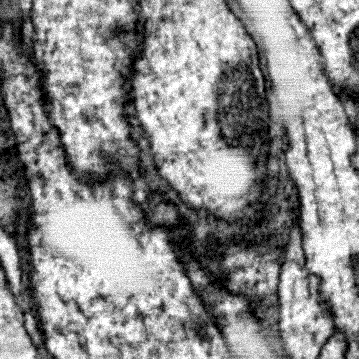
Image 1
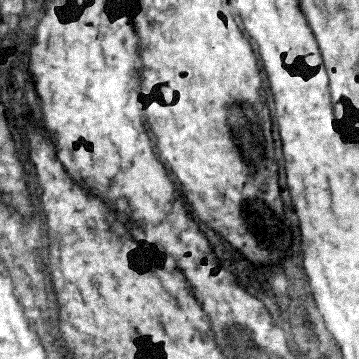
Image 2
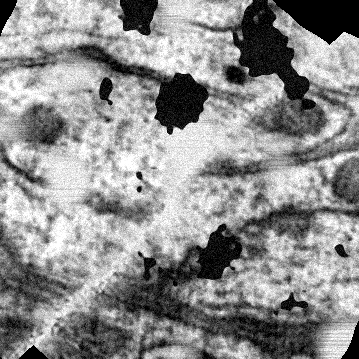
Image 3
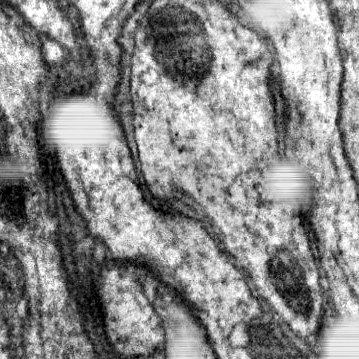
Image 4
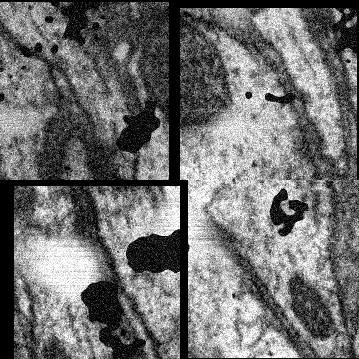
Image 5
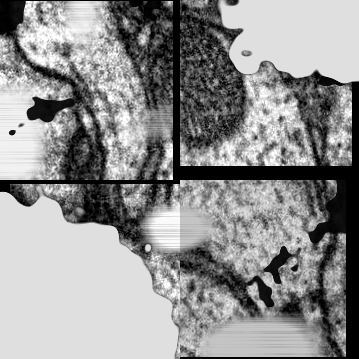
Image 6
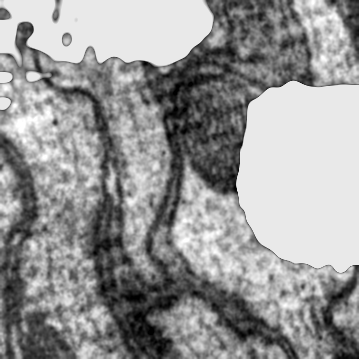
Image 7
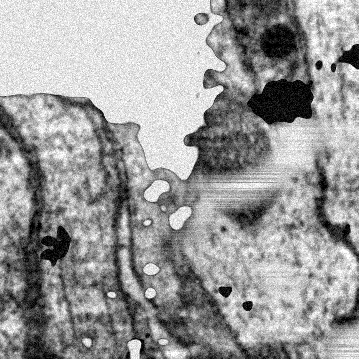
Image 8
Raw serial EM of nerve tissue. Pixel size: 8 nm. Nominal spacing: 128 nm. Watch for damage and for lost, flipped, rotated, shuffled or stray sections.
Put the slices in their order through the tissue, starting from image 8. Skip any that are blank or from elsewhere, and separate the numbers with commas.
8, 7, 6, 5, 4, 3, 2, 1

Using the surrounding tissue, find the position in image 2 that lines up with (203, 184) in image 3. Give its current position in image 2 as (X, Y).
(177, 203)

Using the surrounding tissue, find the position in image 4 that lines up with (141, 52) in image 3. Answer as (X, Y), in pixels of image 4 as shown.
(285, 92)

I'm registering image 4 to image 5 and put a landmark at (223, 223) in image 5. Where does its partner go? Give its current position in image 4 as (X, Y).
(215, 225)

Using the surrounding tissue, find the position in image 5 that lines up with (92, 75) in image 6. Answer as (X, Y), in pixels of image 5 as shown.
(88, 76)

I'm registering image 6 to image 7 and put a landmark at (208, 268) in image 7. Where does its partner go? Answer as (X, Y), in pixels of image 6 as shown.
(195, 265)

